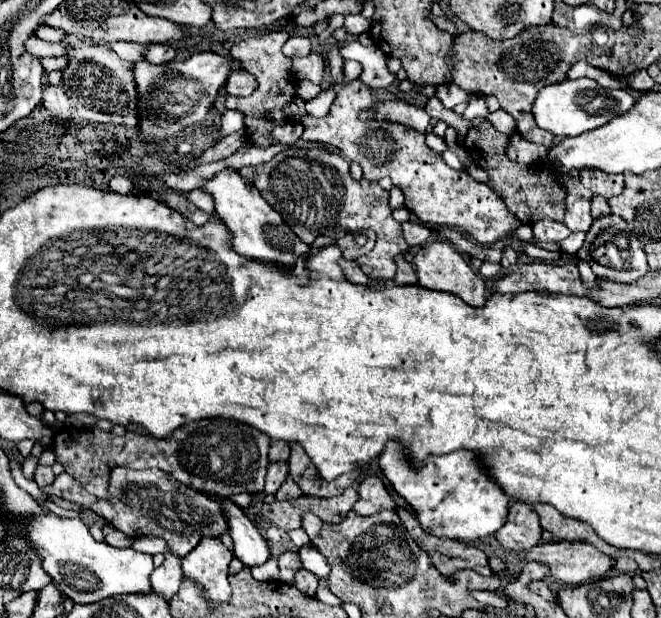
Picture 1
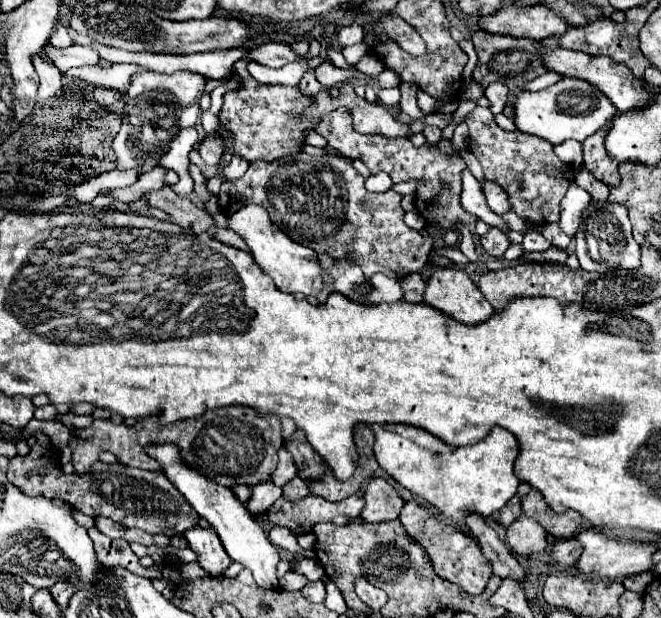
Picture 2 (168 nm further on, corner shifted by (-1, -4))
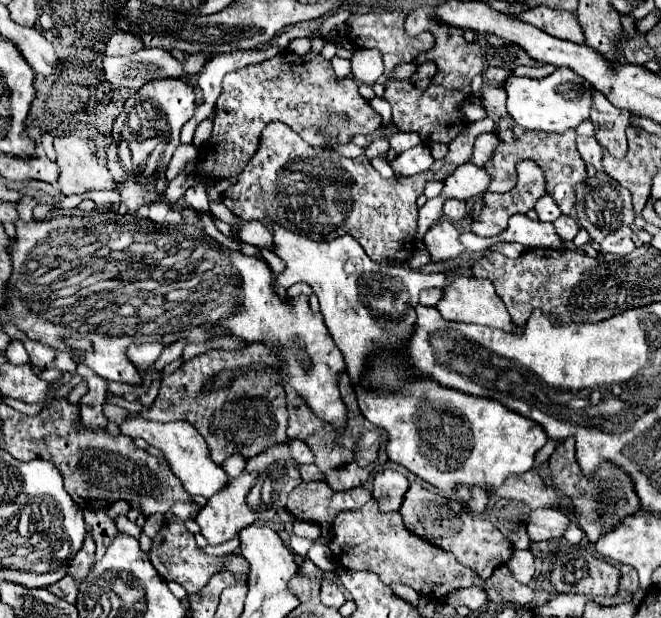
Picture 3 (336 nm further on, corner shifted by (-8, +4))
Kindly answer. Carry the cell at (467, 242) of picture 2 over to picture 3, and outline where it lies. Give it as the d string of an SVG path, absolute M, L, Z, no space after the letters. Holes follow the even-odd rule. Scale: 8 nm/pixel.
M440 220L426 232L424 244L430 250L432 260L448 260L448 258L456 258L466 250L458 238L460 238L460 230L452 222Z

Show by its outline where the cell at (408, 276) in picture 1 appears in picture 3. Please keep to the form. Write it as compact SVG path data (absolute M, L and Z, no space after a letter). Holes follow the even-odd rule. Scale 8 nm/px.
M426 288L420 292L420 304L424 306L436 306L442 298L442 288Z

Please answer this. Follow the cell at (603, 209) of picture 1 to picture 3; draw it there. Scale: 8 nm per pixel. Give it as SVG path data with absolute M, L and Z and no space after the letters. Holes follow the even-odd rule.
M580 136L576 140L576 144L578 144L578 152L580 152L582 160L586 164L592 164L596 170L602 170L602 166L600 166L600 162L602 162L602 146L596 144L594 138L580 138Z

